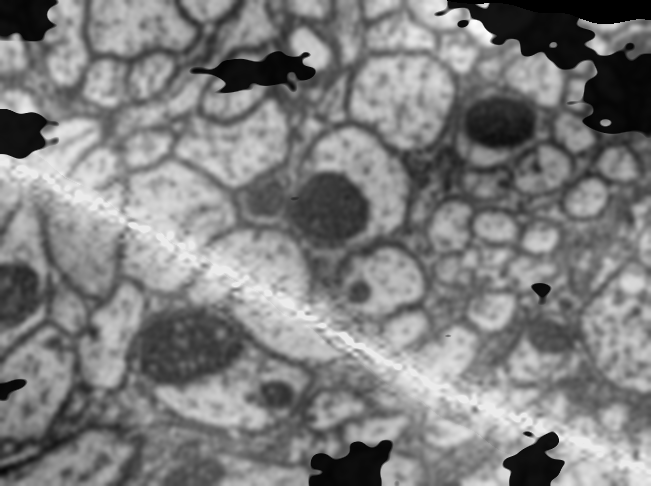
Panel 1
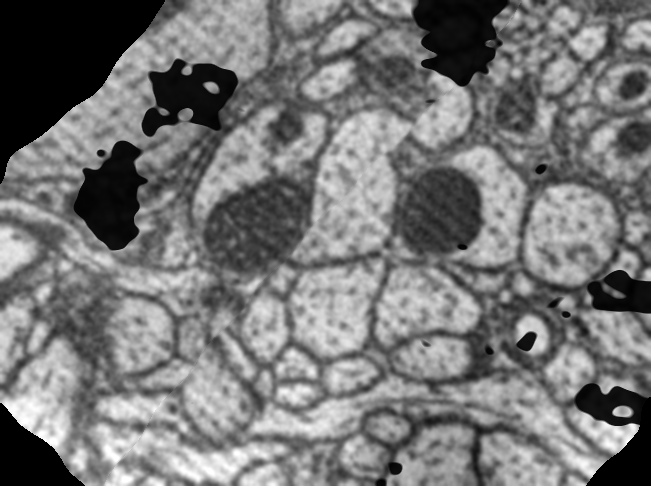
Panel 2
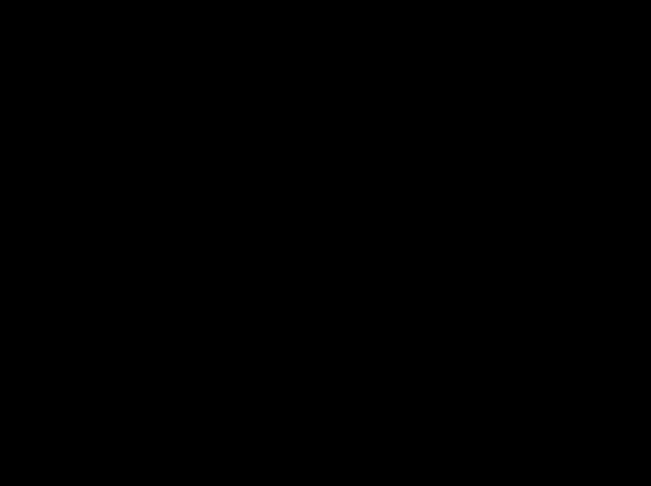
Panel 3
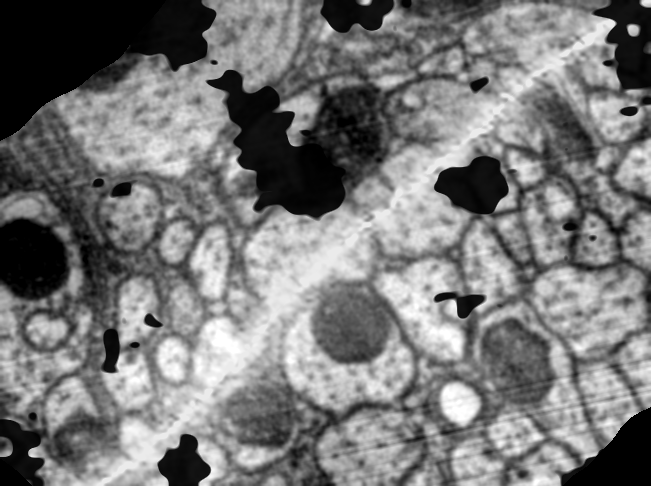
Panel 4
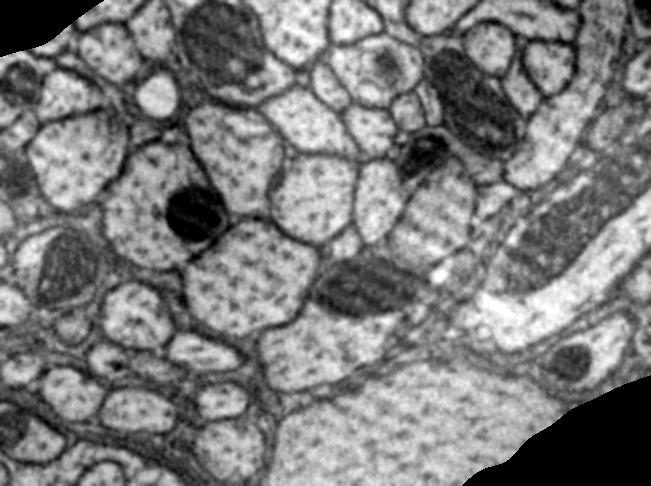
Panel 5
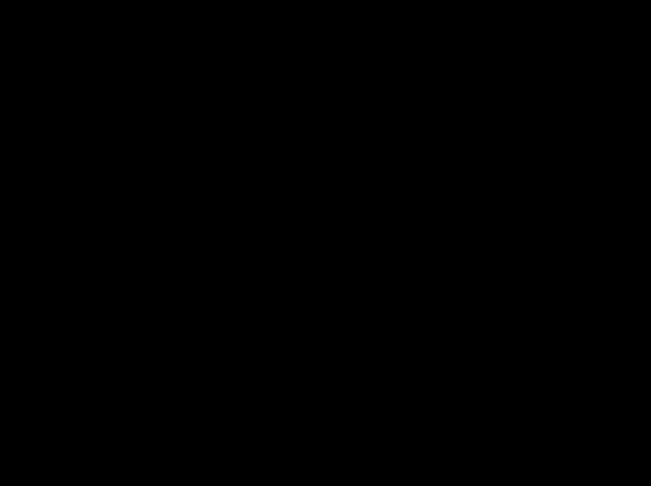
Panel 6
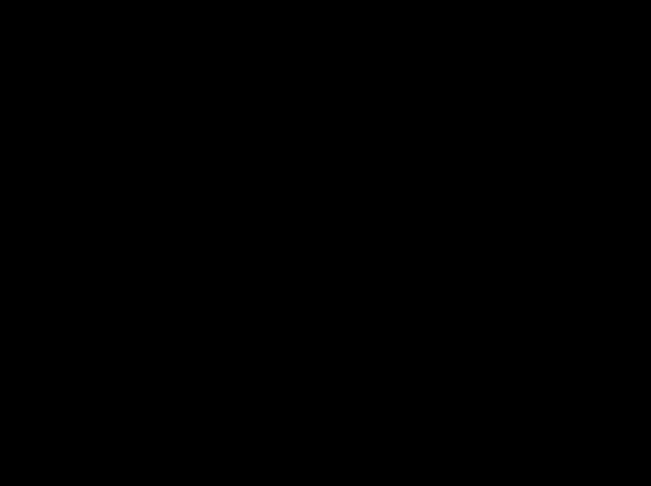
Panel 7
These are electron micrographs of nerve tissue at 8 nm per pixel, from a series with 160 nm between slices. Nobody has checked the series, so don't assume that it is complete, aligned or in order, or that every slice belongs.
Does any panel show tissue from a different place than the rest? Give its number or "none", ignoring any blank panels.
none

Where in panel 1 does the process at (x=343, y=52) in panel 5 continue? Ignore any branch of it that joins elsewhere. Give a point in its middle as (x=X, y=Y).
(x=149, y=76)

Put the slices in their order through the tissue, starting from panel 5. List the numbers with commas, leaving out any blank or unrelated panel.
5, 4, 2, 1

